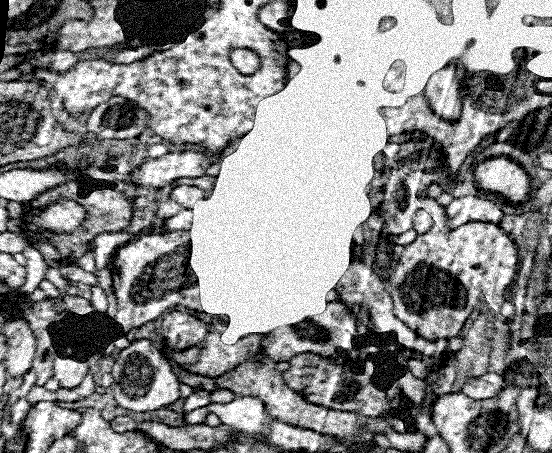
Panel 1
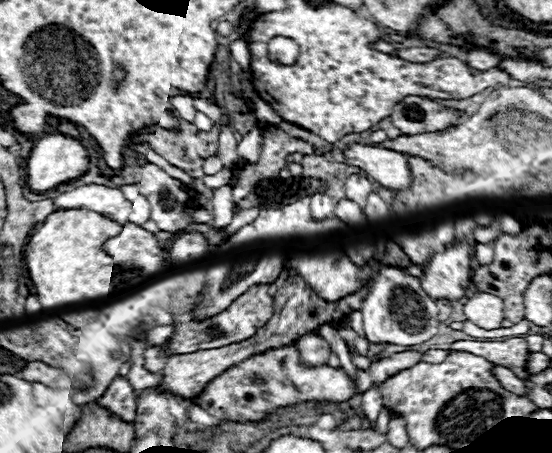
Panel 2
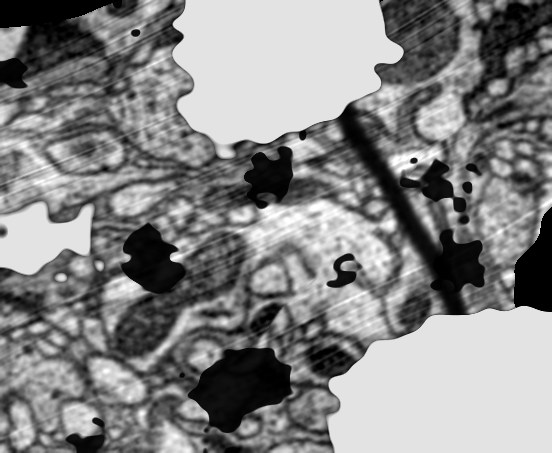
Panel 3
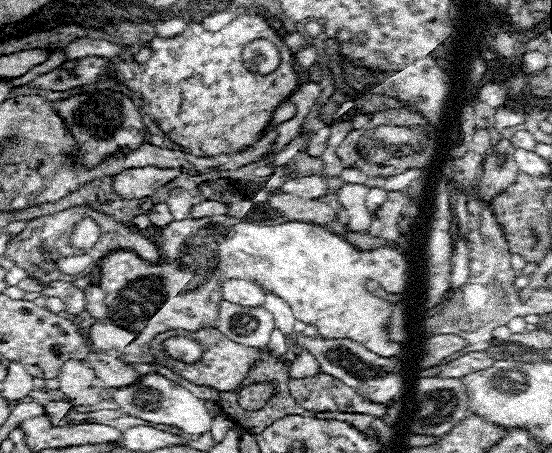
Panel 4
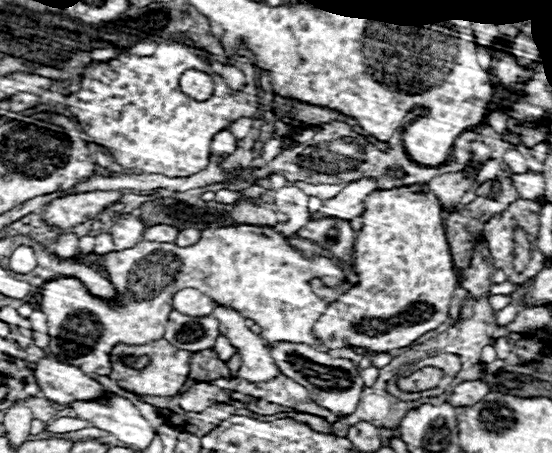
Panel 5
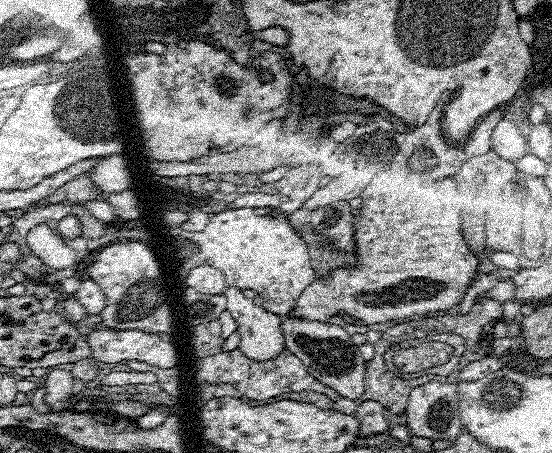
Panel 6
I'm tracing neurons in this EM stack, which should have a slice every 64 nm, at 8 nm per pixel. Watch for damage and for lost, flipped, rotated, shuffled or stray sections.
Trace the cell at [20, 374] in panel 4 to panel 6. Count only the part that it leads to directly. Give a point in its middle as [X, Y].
[2, 394]

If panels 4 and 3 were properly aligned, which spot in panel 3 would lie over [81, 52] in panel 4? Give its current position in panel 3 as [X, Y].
[57, 97]

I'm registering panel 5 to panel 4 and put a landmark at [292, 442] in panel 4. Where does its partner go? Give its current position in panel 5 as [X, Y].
[241, 442]

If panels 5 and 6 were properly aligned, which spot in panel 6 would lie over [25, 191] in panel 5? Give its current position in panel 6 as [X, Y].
[83, 148]

